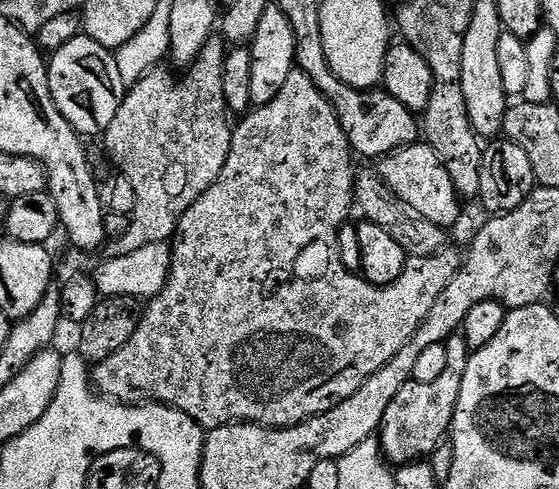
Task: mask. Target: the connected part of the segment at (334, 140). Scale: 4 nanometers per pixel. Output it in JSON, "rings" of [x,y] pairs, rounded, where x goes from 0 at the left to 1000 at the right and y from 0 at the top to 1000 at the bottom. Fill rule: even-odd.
{"rings":[[[526,143],[517,149],[510,174],[503,174],[496,198],[472,219],[456,219],[426,245],[413,272],[413,303],[403,329],[403,346],[395,346],[395,362],[324,444],[320,464],[313,470],[306,497],[306,556],[288,599],[268,613],[256,630],[252,665],[245,665],[245,681],[231,689],[224,714],[209,714],[202,730],[188,730],[188,738],[168,744],[166,783],[179,808],[208,824],[240,828],[245,824],[293,824],[299,832],[324,836],[345,861],[352,861],[365,877],[410,869],[411,865],[465,865],[469,873],[522,873],[533,865],[553,861],[574,845],[589,845],[610,820],[631,812],[674,755],[687,751],[746,681],[746,673],[767,648],[767,632],[796,599],[803,575],[818,566],[830,524],[809,509],[784,513],[767,526],[733,524],[710,575],[703,583],[676,587],[648,560],[617,550],[617,534],[610,534],[606,515],[606,466],[623,462],[628,423],[637,421],[635,370],[639,350],[628,344],[631,311],[621,284],[617,264],[599,229],[599,217],[560,174],[553,149]]]}

